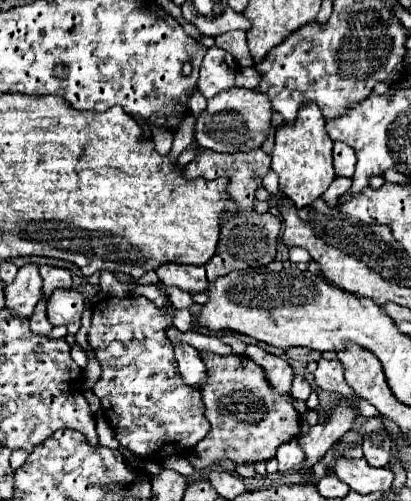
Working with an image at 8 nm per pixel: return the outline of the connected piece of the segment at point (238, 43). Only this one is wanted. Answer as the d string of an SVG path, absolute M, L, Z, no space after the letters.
M246 31L222 33L216 37L216 45L224 47L238 61L240 67L252 65L252 57L248 55L248 47L246 47Z

